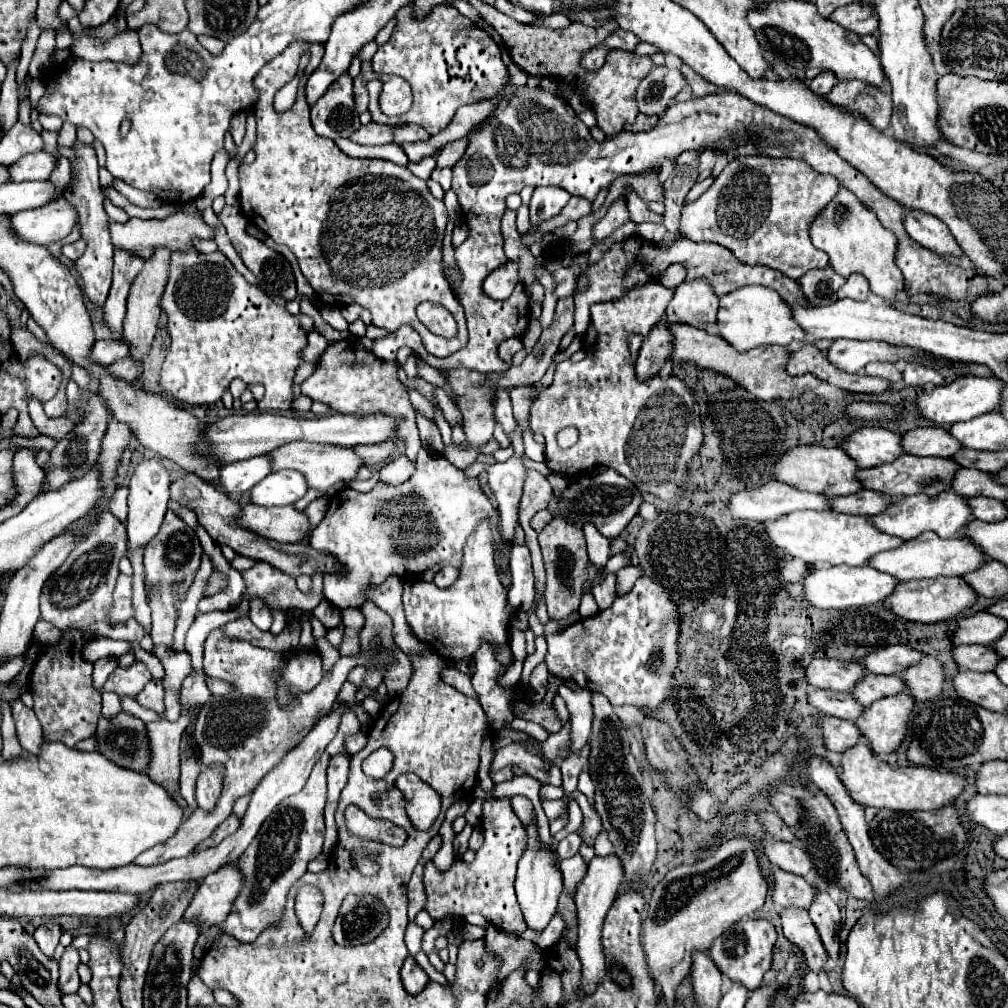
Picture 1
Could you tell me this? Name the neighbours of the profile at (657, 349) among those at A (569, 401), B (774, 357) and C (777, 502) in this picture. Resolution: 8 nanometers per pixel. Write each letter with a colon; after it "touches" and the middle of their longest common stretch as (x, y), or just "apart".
A: touches (638, 378)
B: touches (673, 340)
C: apart

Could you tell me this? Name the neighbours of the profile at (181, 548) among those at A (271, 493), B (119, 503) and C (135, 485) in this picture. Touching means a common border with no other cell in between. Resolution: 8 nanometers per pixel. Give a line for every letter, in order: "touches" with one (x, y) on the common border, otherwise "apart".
A: apart
B: apart
C: touches (159, 527)

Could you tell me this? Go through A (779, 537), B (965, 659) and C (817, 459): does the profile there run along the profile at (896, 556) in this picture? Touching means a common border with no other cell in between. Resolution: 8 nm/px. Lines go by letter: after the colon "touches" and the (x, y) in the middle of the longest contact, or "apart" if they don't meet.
A: touches (884, 550)
B: apart
C: apart

